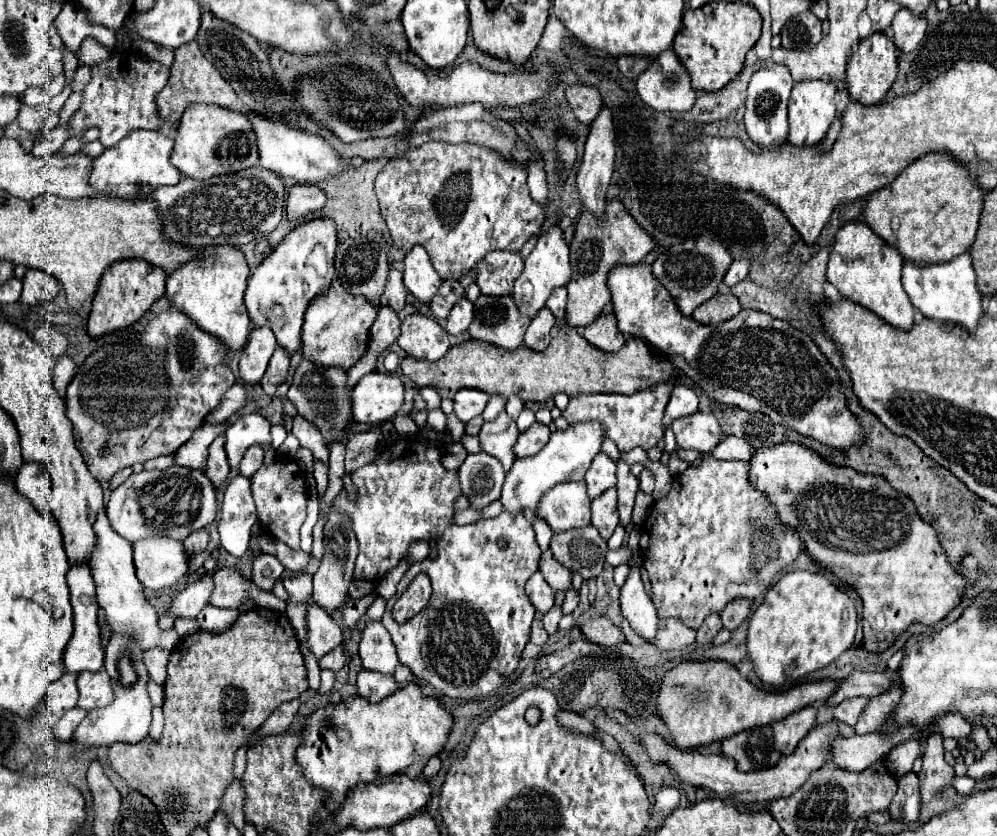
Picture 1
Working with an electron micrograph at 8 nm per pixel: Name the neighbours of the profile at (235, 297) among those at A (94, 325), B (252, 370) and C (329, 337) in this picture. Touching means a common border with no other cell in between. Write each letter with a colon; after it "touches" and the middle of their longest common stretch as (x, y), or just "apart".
A: touches (164, 285)
B: touches (247, 337)
C: apart

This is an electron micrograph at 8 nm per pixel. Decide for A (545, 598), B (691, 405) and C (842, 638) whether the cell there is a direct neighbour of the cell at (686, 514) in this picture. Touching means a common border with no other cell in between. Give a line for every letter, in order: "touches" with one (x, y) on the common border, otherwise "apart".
A: apart
B: apart
C: touches (774, 581)

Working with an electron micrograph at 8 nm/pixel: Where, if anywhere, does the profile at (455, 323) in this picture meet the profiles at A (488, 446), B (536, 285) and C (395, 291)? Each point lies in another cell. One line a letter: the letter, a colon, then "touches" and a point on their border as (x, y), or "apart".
A: apart
B: apart
C: apart

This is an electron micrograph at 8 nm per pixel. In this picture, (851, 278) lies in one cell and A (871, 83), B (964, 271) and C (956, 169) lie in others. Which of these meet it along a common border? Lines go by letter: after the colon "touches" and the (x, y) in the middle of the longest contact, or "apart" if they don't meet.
A: apart
B: touches (903, 287)
C: touches (882, 237)

